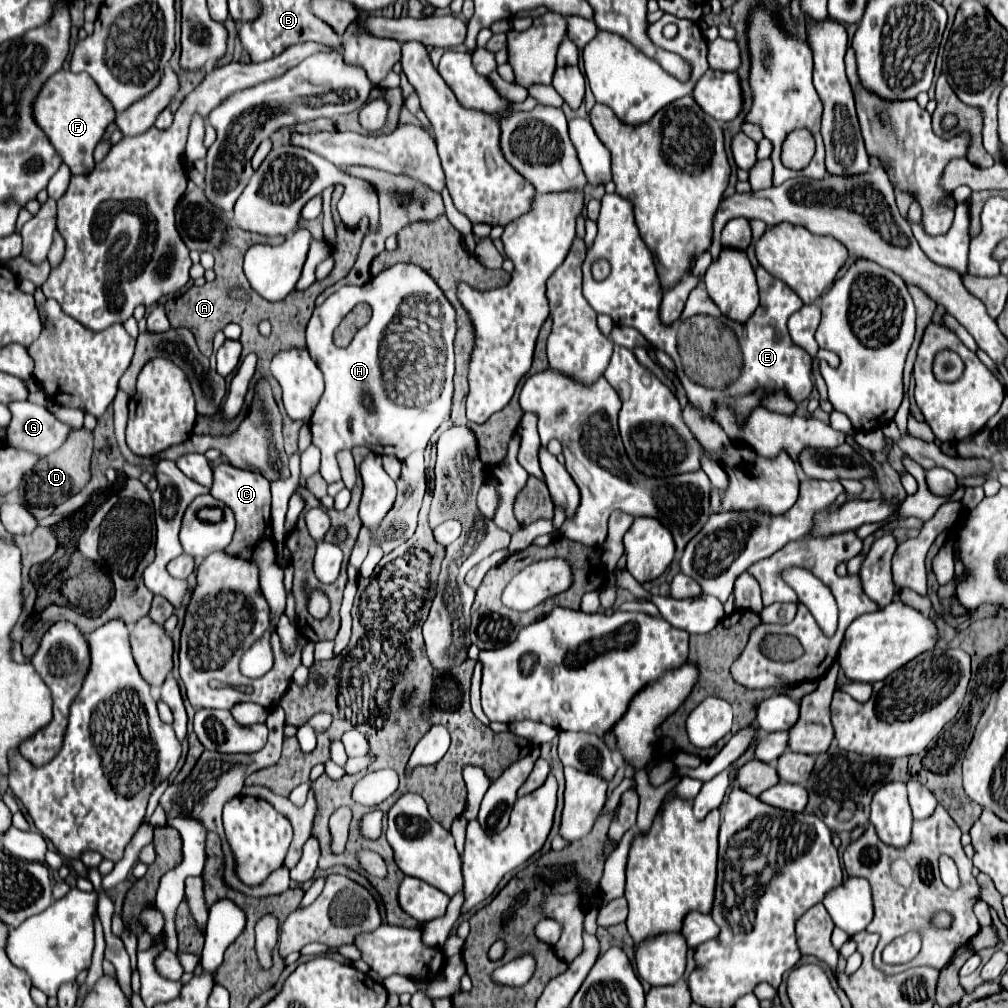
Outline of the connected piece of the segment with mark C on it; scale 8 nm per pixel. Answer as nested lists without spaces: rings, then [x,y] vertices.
[[[220,464],[214,468],[214,484],[210,494],[216,500],[222,500],[236,518],[236,532],[232,542],[224,548],[226,554],[236,556],[236,558],[244,558],[244,560],[252,560],[258,564],[260,570],[260,588],[262,594],[266,596],[270,610],[272,610],[272,622],[274,616],[284,614],[286,608],[286,588],[284,588],[284,572],[278,564],[278,552],[272,540],[272,526],[270,526],[270,482],[264,480],[260,474],[256,472],[248,472],[248,470],[240,470],[234,468],[232,464]]]

